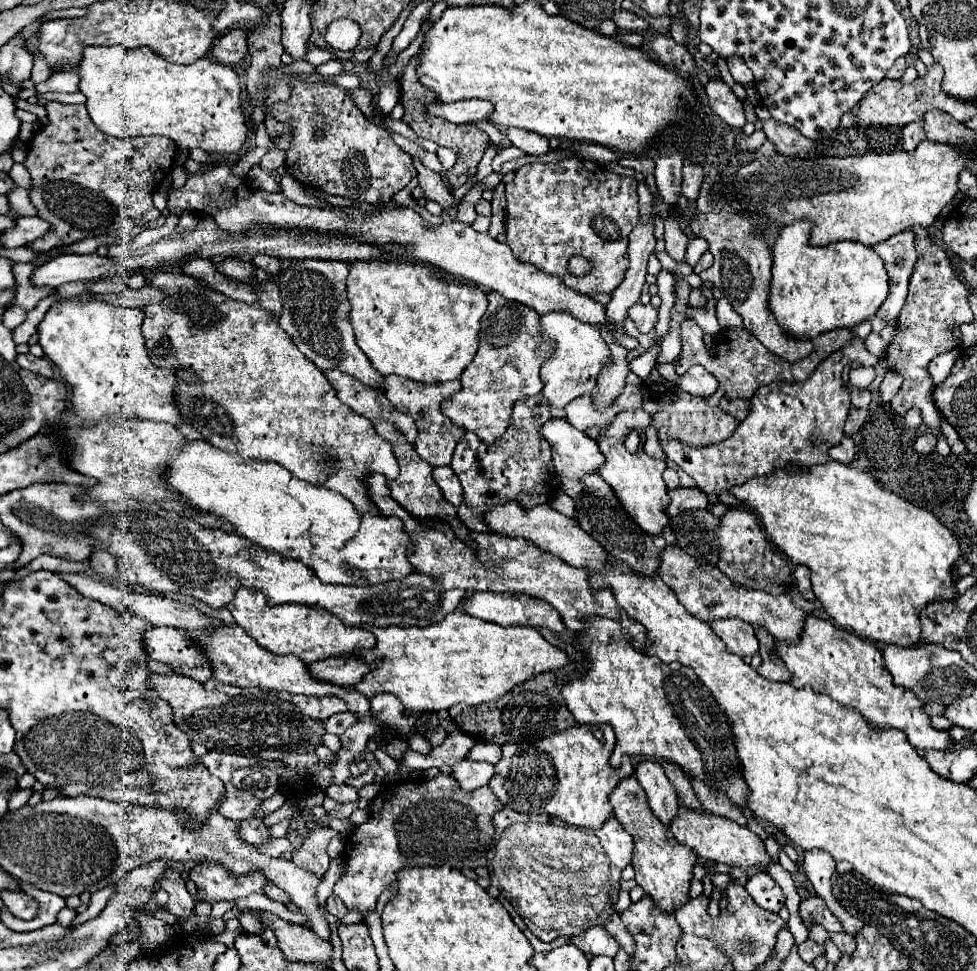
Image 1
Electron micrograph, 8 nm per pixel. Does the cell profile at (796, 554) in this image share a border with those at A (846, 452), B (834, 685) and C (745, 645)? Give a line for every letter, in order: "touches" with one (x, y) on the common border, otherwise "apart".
A: touches (839, 461)
B: touches (851, 631)
C: apart

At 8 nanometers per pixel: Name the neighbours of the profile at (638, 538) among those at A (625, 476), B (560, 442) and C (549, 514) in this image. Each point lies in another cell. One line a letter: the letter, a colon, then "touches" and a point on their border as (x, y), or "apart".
A: touches (627, 511)
B: touches (588, 474)
C: touches (595, 539)

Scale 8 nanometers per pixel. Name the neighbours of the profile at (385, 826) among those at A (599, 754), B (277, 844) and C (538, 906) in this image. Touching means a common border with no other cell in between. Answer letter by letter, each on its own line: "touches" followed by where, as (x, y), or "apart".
A: touches (495, 795)
B: apart
C: touches (493, 834)

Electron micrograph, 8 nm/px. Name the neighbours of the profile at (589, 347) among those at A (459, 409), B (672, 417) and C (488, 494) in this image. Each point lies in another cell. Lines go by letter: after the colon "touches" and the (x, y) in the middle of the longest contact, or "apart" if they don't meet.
A: touches (548, 356)
B: apart
C: touches (545, 398)

